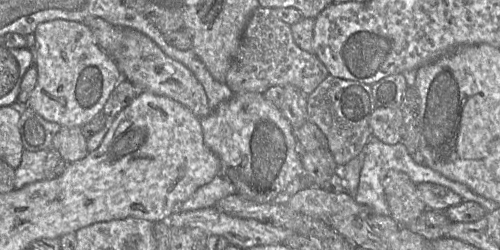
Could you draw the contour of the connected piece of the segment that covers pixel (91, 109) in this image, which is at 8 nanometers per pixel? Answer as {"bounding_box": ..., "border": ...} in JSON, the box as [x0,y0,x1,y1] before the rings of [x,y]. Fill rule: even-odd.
{"bounding_box":[25,19,122,127],"border":[[[54,19],[41,22],[33,32],[37,82],[25,106],[61,127],[81,127],[99,114],[122,79],[115,61],[97,44],[91,30],[81,22]]]}

